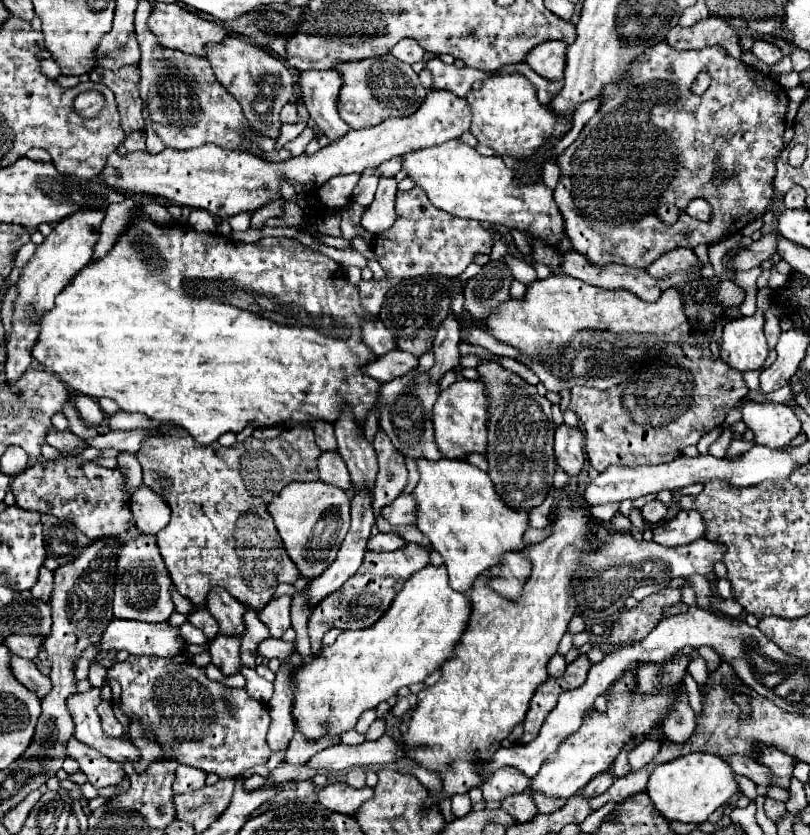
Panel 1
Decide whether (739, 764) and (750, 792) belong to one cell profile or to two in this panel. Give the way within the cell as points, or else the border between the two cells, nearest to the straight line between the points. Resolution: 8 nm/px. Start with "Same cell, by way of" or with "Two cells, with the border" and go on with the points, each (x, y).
Two cells, with the border (736, 775), (749, 778), (749, 780), (752, 780), (761, 791)

